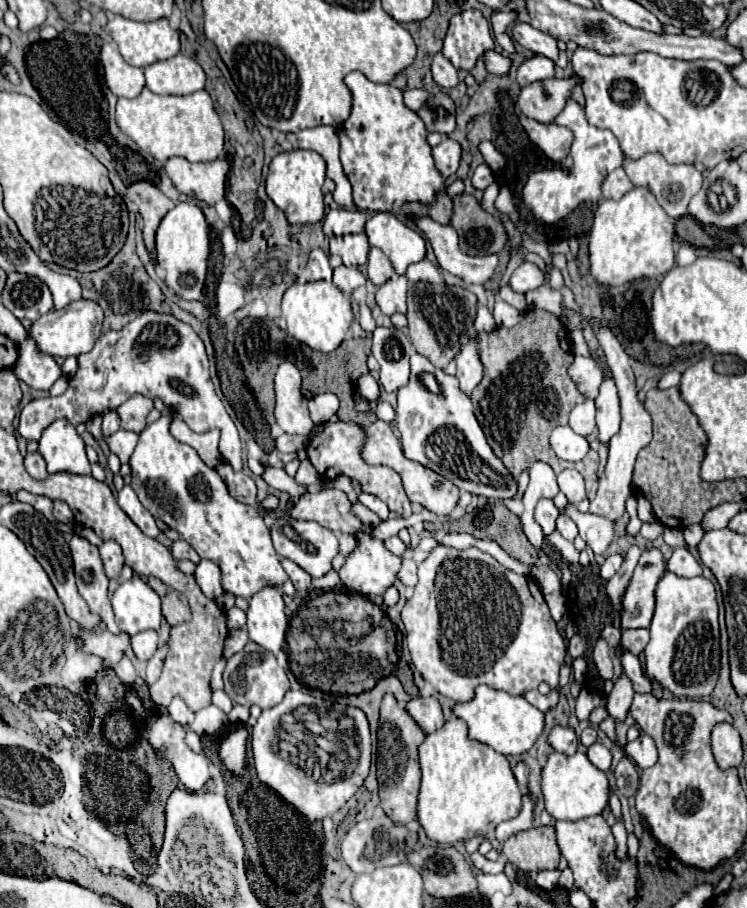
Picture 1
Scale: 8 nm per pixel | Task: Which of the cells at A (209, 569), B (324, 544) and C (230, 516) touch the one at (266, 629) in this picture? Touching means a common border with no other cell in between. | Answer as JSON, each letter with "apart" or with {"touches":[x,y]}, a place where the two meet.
{"A":"apart","B":"apart","C":{"touches":[263,589]}}

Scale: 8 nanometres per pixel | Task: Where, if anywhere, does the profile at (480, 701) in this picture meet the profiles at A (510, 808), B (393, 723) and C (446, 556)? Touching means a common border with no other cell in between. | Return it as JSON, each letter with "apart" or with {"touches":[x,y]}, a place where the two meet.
{"A":{"touches":[476,739]},"B":"apart","C":{"touches":[489,687]}}

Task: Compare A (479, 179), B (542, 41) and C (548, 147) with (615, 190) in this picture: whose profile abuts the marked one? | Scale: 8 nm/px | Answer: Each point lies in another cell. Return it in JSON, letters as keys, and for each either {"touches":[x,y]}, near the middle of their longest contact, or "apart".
{"A":"apart","B":"apart","C":"apart"}

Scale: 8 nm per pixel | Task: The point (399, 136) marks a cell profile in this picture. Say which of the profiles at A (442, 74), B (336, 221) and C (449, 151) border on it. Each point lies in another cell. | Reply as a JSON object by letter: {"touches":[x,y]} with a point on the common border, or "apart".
{"A":"apart","B":{"touches":[362,210]},"C":{"touches":[435,164]}}

